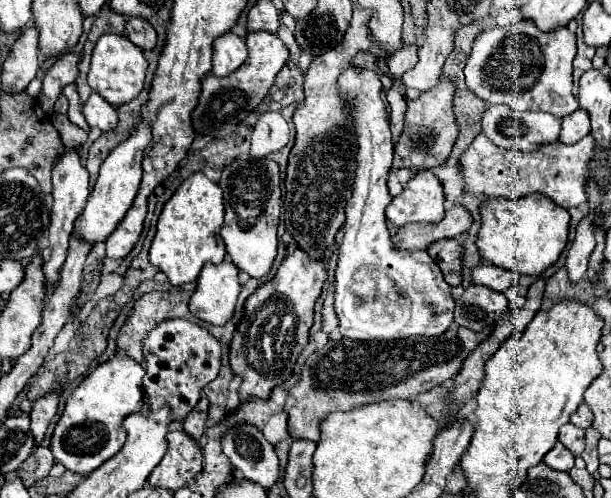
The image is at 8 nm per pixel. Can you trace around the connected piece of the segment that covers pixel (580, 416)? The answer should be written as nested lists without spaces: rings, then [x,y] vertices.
[[[581,404],[577,410],[575,410],[575,414],[571,416],[571,424],[573,426],[577,426],[577,428],[589,428],[591,426],[591,410],[585,406],[585,404]]]

